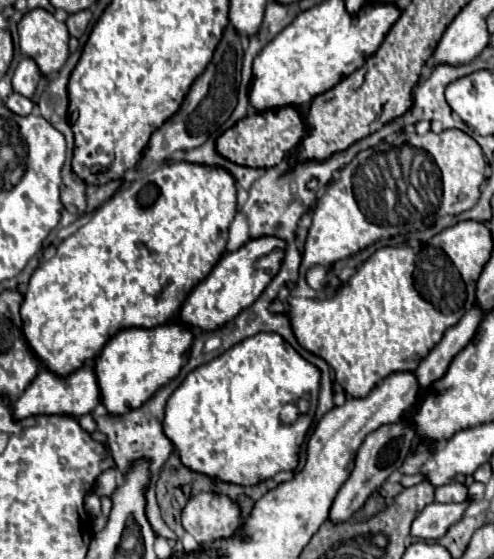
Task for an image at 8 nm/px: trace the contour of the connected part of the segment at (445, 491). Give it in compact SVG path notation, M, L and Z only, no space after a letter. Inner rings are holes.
M460 481L442 485L436 489L436 501L440 501L440 503L460 503L466 497L468 497L468 487Z

